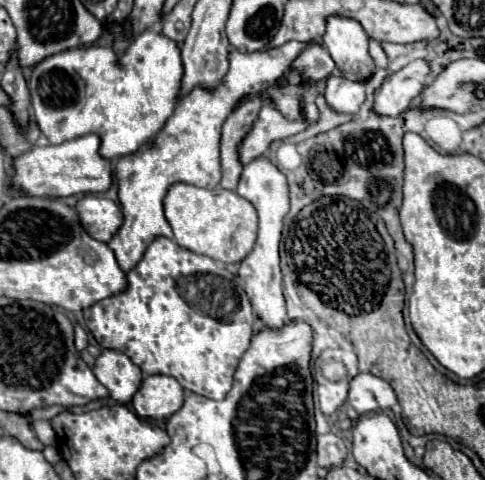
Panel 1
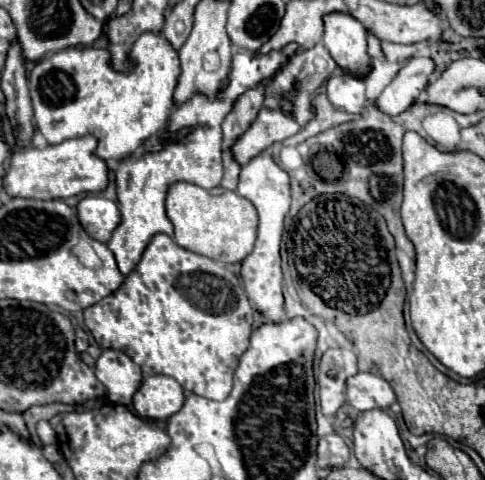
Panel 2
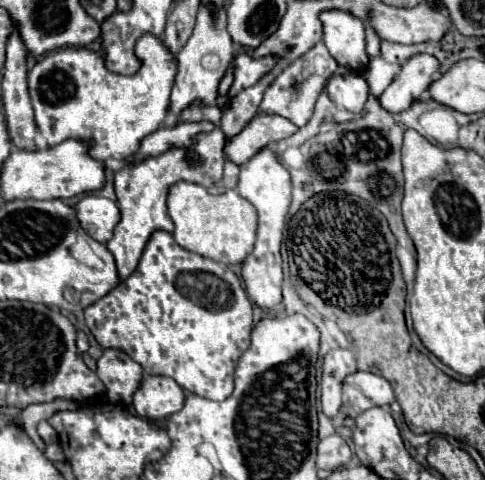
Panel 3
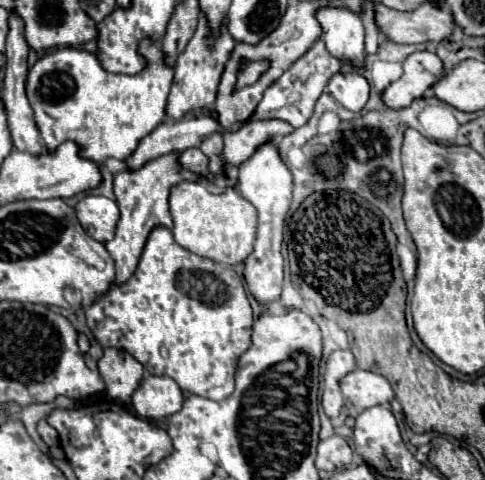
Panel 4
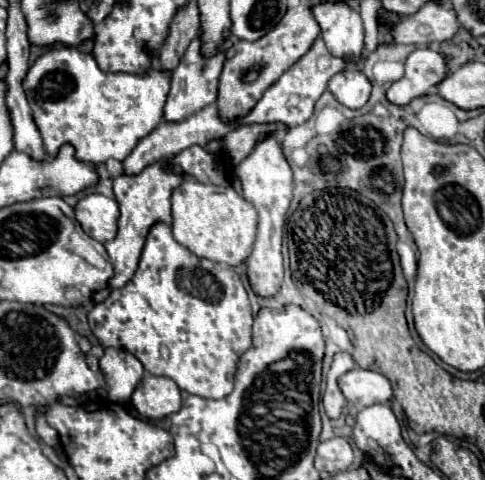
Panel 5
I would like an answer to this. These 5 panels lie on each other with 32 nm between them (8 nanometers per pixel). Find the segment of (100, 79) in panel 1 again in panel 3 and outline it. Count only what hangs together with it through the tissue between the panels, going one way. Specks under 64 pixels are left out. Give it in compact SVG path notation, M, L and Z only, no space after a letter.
M144 34L136 46L134 54L140 60L140 68L132 76L114 74L106 68L104 52L94 52L88 48L62 48L56 52L46 54L36 62L32 72L28 74L28 92L36 114L36 126L40 128L42 136L46 138L48 146L56 146L68 138L76 140L94 140L94 148L90 150L90 156L96 160L128 160L138 152L140 142L156 132L160 126L164 126L168 108L170 108L170 92L172 84L178 72L176 54L172 54L162 38L156 38L152 34Z

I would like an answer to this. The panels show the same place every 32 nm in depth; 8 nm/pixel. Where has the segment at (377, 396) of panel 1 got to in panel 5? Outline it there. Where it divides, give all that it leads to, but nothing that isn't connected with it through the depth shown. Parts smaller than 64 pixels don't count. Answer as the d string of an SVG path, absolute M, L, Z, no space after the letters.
M354 368L346 372L340 380L340 390L344 398L358 406L372 406L372 404L386 404L392 400L392 388L388 378L378 372Z

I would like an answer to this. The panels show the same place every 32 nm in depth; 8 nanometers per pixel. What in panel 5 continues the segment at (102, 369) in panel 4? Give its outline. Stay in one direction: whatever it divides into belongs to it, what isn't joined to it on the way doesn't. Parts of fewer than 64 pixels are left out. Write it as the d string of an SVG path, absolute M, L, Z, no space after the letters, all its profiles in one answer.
M106 348L100 358L100 370L104 374L110 400L118 404L130 402L130 396L144 374L140 360L122 348Z

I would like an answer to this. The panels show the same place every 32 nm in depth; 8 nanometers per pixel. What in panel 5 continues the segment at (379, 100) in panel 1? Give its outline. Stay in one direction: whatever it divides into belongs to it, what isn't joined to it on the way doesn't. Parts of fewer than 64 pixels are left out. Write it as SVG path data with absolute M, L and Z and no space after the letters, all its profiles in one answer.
M422 48L422 50L414 50L406 58L404 70L406 70L404 76L386 90L386 100L394 106L406 106L406 104L410 104L410 100L424 96L428 90L432 90L436 84L440 84L440 80L446 78L446 60L436 50Z

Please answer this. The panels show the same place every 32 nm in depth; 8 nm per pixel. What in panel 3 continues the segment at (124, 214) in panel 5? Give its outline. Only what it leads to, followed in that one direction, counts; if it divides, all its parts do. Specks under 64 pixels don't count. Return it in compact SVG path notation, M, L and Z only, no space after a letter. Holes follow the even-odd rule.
M200 100L192 102L188 108L184 108L184 112L180 112L180 116L176 116L176 122L200 122L200 120L208 120L214 124L212 132L202 132L200 136L196 136L196 142L190 148L170 148L168 152L162 152L160 156L150 156L144 158L140 162L128 160L124 164L122 170L116 172L114 178L114 188L116 188L116 196L118 196L118 208L122 214L122 220L118 222L118 226L114 228L114 236L112 240L106 244L108 250L114 254L116 266L118 266L118 274L120 278L128 278L136 266L138 260L142 256L142 250L146 246L146 242L150 240L150 236L158 230L170 232L174 230L174 224L168 216L166 210L166 196L168 196L168 186L186 180L186 182L194 182L200 186L214 186L222 180L222 168L224 168L224 132L220 130L220 120L222 120L222 112L228 108L230 102L226 102L224 106L218 104L204 104ZM188 154L196 154L200 158L200 162L190 160Z

